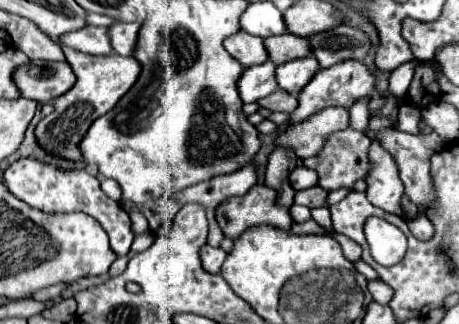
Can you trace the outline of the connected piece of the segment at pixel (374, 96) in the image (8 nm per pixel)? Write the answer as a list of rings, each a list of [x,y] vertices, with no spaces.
[[[346,61],[346,63],[338,63],[338,65],[330,67],[330,69],[320,69],[314,75],[314,79],[300,91],[298,107],[290,113],[288,125],[298,125],[298,123],[306,121],[308,117],[312,117],[314,113],[318,113],[318,111],[322,111],[326,107],[350,109],[362,97],[370,97],[370,101],[368,101],[370,113],[380,111],[384,107],[384,103],[386,103],[386,97],[382,93],[378,93],[376,85],[374,85],[374,73],[362,61]]]

